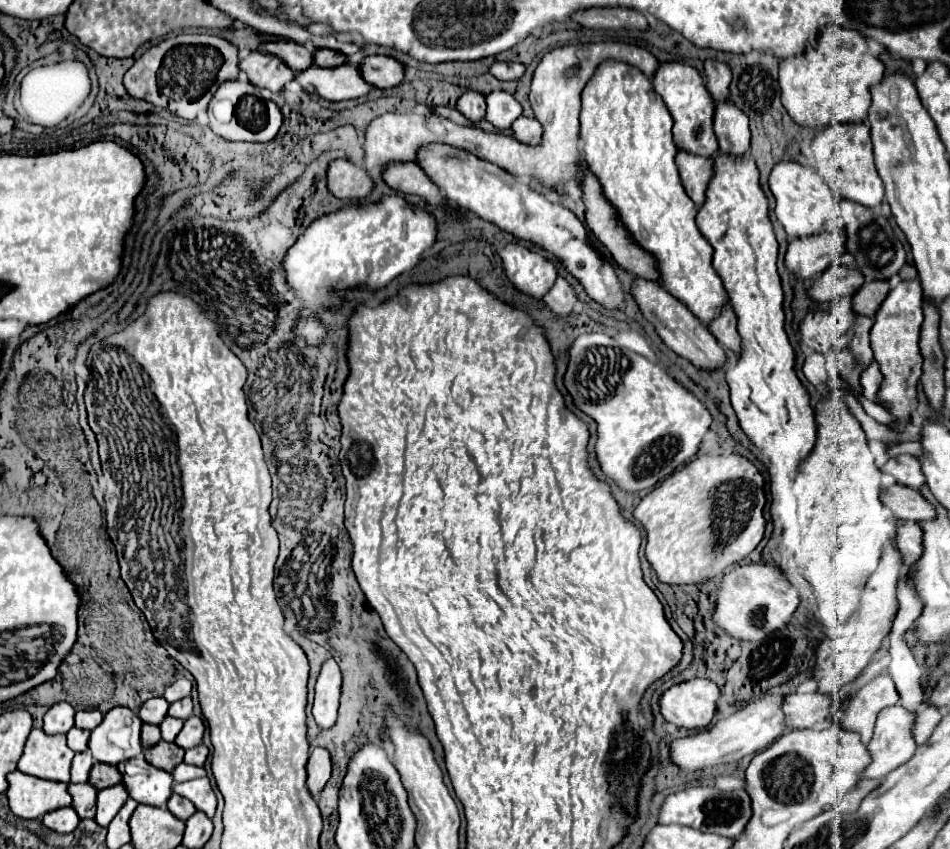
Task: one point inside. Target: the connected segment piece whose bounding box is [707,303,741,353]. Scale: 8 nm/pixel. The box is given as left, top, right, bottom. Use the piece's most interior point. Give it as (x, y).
(724, 326)

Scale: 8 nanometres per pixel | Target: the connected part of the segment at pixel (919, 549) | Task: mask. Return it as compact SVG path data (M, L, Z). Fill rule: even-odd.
M903 523L901 527L897 527L895 543L897 543L897 549L903 553L905 567L915 565L923 553L923 531L921 531L921 527L917 523Z

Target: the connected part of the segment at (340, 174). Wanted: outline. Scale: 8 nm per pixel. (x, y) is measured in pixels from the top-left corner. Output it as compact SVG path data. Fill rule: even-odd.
M335 159L327 167L327 189L339 199L363 199L371 193L371 177L347 159Z

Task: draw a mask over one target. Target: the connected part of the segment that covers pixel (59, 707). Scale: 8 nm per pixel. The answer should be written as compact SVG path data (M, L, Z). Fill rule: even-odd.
M55 703L43 717L43 731L47 735L55 733L67 733L73 727L75 709L67 703Z

